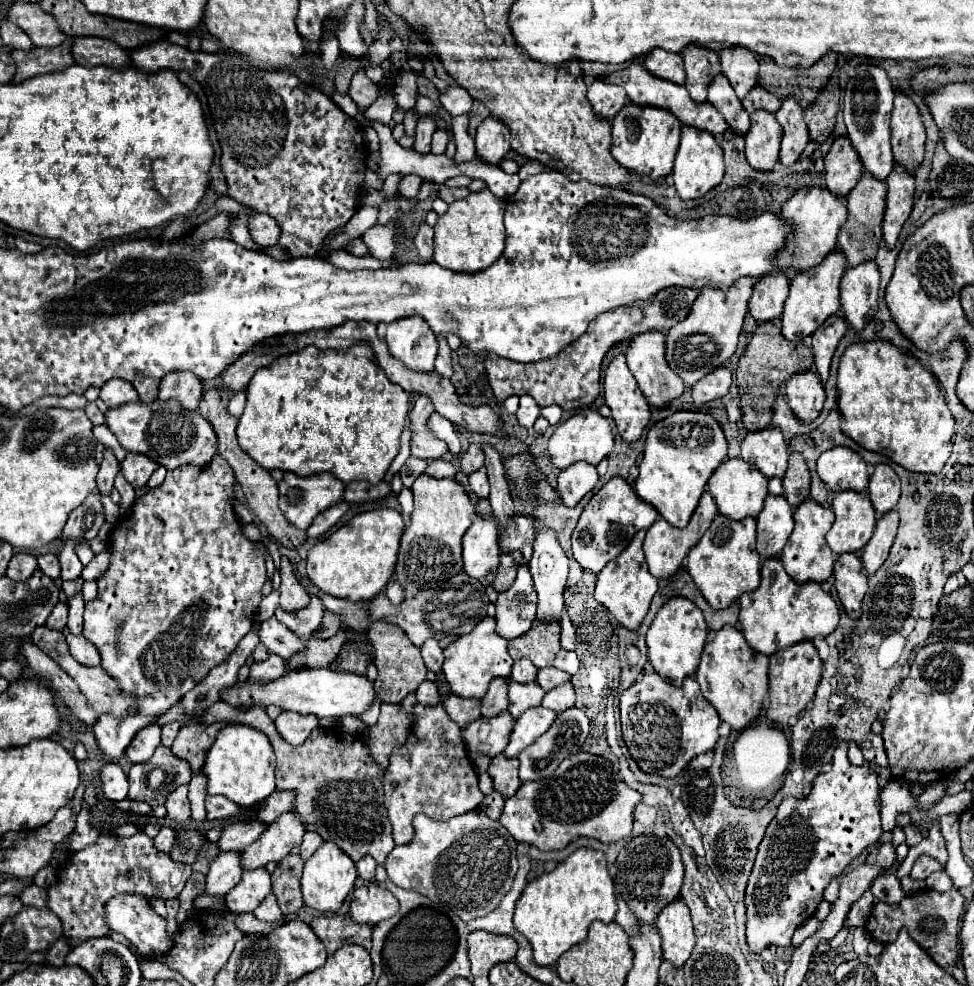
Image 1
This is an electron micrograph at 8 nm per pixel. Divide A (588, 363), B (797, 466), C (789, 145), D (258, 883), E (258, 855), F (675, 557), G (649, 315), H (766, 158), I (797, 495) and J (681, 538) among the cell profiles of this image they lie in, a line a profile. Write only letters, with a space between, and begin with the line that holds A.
A G
B I
C
D
E
F J
H

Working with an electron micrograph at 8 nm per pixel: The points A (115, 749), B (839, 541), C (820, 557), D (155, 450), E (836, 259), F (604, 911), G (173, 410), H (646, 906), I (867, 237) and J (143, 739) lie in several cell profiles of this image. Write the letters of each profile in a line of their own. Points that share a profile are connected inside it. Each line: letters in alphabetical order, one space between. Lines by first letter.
A
B
C
D G
E
F
H
I
J

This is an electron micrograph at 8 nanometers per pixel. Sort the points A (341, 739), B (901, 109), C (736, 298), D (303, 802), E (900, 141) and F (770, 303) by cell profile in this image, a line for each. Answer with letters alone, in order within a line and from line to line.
A D
B E
C
F

